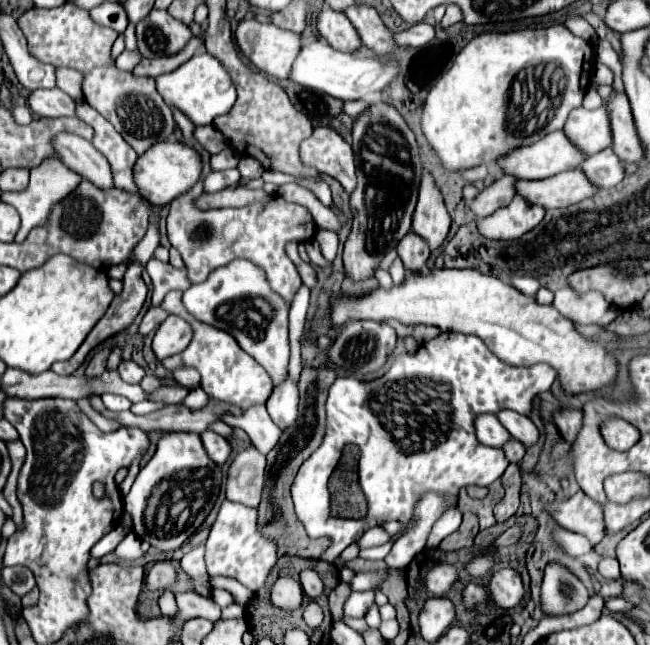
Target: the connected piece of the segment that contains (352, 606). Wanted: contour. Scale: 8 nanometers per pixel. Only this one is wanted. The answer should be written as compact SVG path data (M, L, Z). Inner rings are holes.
M376 588L364 592L352 592L344 603L344 615L348 617L364 617L366 609L375 599Z

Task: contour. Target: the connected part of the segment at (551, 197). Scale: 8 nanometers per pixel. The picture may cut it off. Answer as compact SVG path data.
M582 169L564 171L550 179L540 179L540 181L516 181L518 195L522 195L530 203L538 203L546 209L568 207L568 205L580 203L580 201L596 195L598 191L600 189L592 181L588 181L588 177Z

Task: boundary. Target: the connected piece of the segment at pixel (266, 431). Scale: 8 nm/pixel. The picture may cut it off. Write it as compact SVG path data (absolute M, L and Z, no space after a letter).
M264 405L250 407L242 415L224 413L220 417L220 421L224 421L230 427L244 429L248 433L248 437L252 439L254 447L263 455L267 455L270 449L278 443L282 434L282 431L272 423L272 419L270 419L270 415L268 415Z

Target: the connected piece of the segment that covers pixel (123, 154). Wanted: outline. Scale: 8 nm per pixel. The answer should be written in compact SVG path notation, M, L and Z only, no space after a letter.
M78 101L76 107L78 119L90 123L94 127L94 139L92 145L108 159L112 173L114 173L114 185L128 193L138 193L138 187L134 183L134 163L138 159L136 151L128 147L128 143L118 135L118 131L108 123L104 117L100 117L86 101Z

